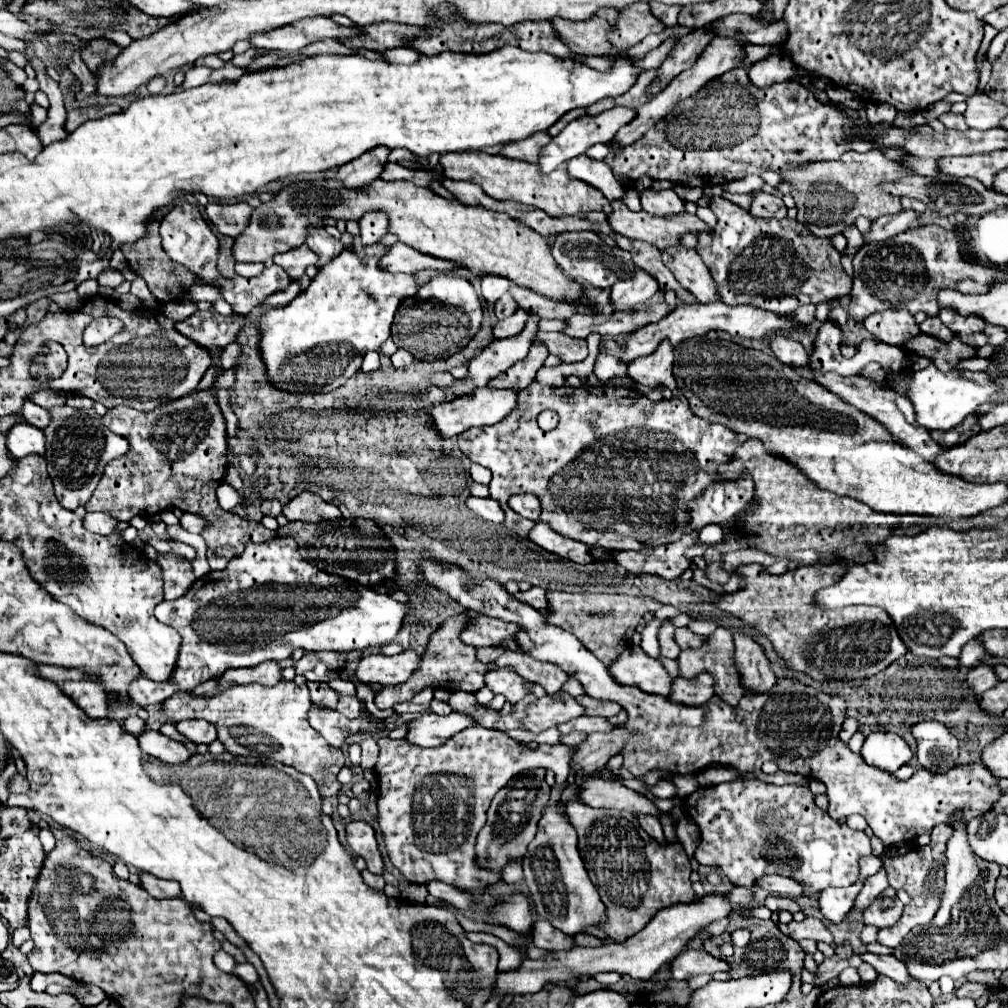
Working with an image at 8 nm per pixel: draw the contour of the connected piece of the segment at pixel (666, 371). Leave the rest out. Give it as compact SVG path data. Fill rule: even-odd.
M660 345L658 353L652 353L652 357L640 357L638 361L630 361L628 377L648 387L664 385L672 391L676 387L676 379L672 375L672 361L674 361L672 347Z

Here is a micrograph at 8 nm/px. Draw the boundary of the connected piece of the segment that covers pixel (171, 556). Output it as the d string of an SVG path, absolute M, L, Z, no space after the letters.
M158 553L156 563L164 577L164 599L182 597L196 581L190 561L176 553Z

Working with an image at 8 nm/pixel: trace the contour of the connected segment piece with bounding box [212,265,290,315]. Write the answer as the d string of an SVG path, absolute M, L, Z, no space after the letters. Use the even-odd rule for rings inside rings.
M278 265L266 267L260 275L246 279L240 275L234 275L232 279L226 277L216 277L212 281L212 285L216 285L222 293L222 297L230 303L234 313L240 315L248 315L254 307L262 305L262 301L276 293L282 291L290 285L290 279L286 277L286 271Z

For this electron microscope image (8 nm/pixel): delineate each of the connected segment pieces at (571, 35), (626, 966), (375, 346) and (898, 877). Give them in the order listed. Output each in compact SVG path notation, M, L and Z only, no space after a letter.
M598 15L586 21L566 21L560 17L550 19L556 37L576 55L608 55L612 45L608 41L610 23Z
M736 887L730 895L704 895L698 903L662 909L654 915L654 919L640 933L636 933L624 943L608 943L596 949L574 947L570 951L548 953L540 959L524 957L518 969L498 973L498 979L494 983L494 993L500 997L508 993L512 995L538 993L540 987L544 987L544 983L560 983L560 981L576 979L580 975L596 975L600 971L618 971L618 973L630 975L632 979L648 981L662 965L670 963L680 951L684 951L686 945L698 935L700 929L704 929L712 921L728 917L730 911L750 907L750 901L752 901L752 893L746 887Z
M354 237L354 251L344 249L338 257L334 257L330 263L326 263L318 275L312 279L310 287L304 289L292 303L276 309L268 309L260 315L258 321L258 349L264 361L264 369L268 375L268 381L274 385L280 385L282 379L282 367L284 363L302 353L312 353L316 347L322 345L342 345L346 343L354 355L362 355L366 351L378 351L380 345L390 337L390 325L394 319L394 313L398 305L410 297L410 293L416 293L416 281L412 275L390 275L382 269L378 269L378 261L382 259L382 253L386 253L388 247L384 245L370 245L368 249L362 247L360 237Z
M936 825L932 831L932 841L926 847L914 847L906 855L896 857L896 859L884 859L884 869L888 873L890 887L894 889L904 889L910 895L910 903L904 907L904 913L900 921L894 927L880 929L878 931L878 943L886 947L896 947L900 941L908 935L908 931L916 925L924 925L926 921L932 921L934 913L938 911L938 897L942 895L942 885L944 885L944 851L946 843L952 835L950 825Z

